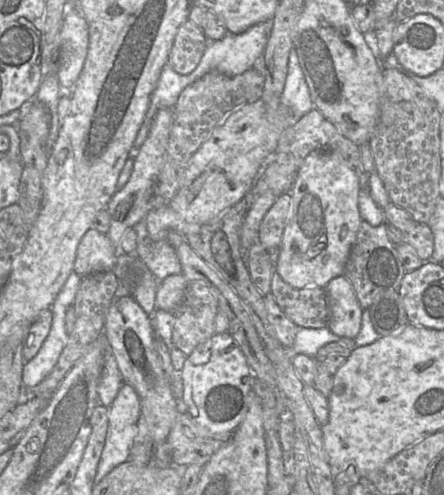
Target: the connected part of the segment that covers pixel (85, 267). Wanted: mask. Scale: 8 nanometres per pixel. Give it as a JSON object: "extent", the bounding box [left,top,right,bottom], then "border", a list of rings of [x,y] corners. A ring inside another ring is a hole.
{"extent":[74,229,119,278],"border":[[[89,229],[77,248],[74,271],[82,278],[104,270],[115,270],[119,264],[119,249],[107,234]]]}

